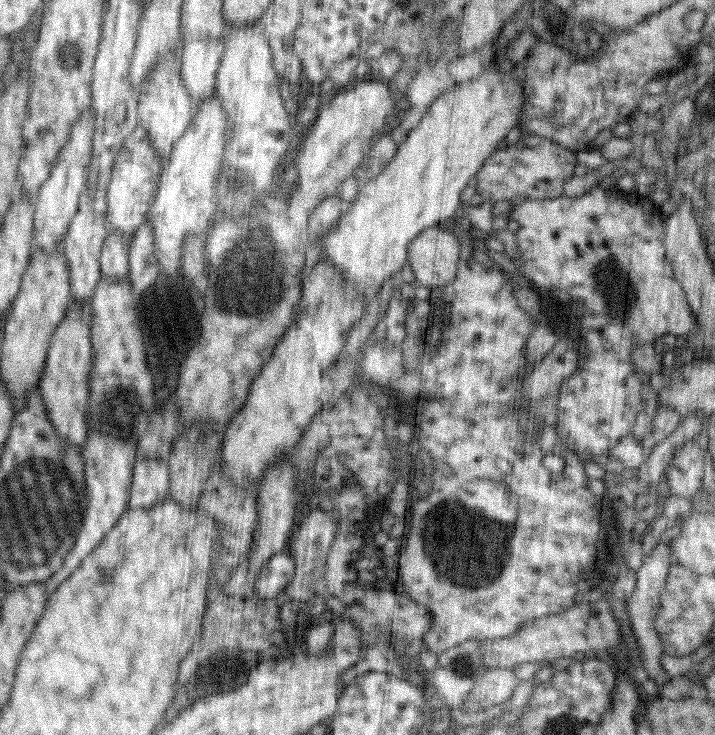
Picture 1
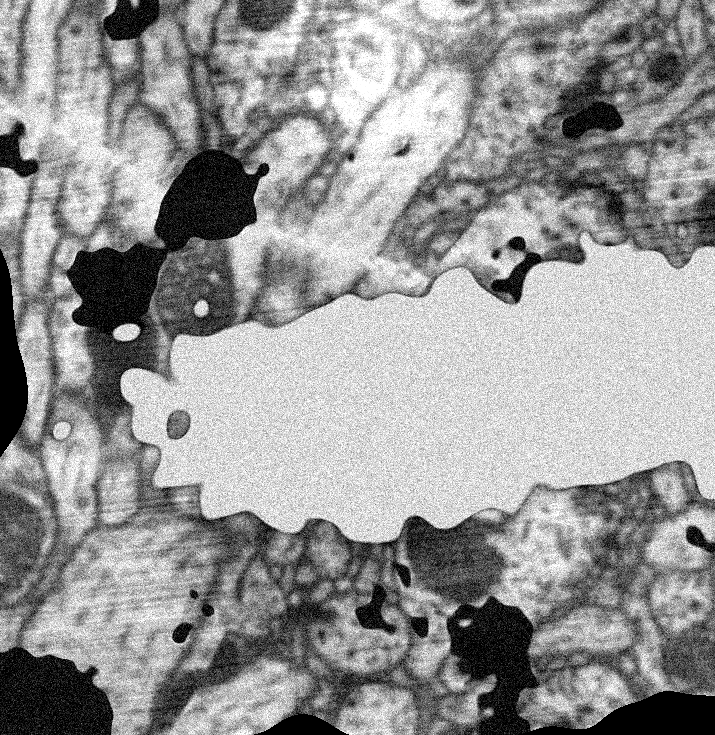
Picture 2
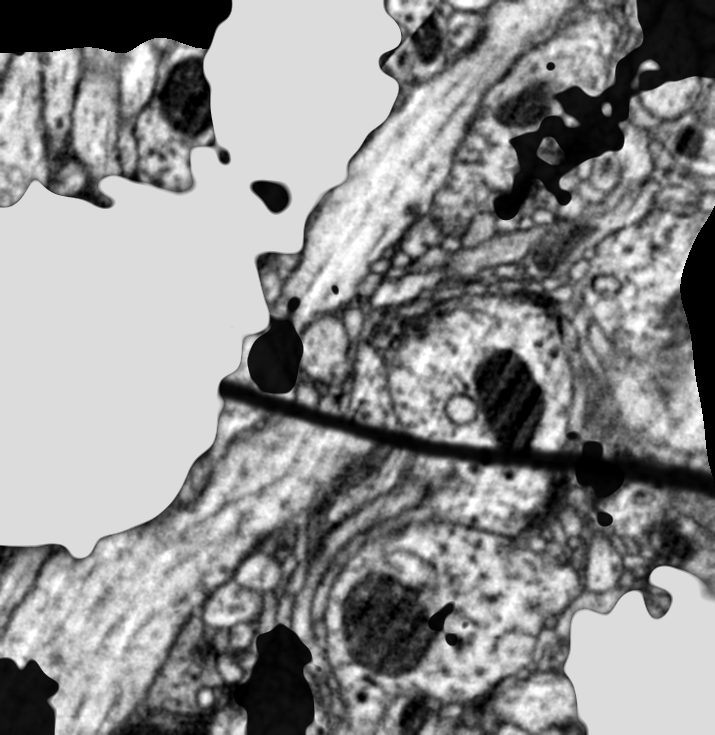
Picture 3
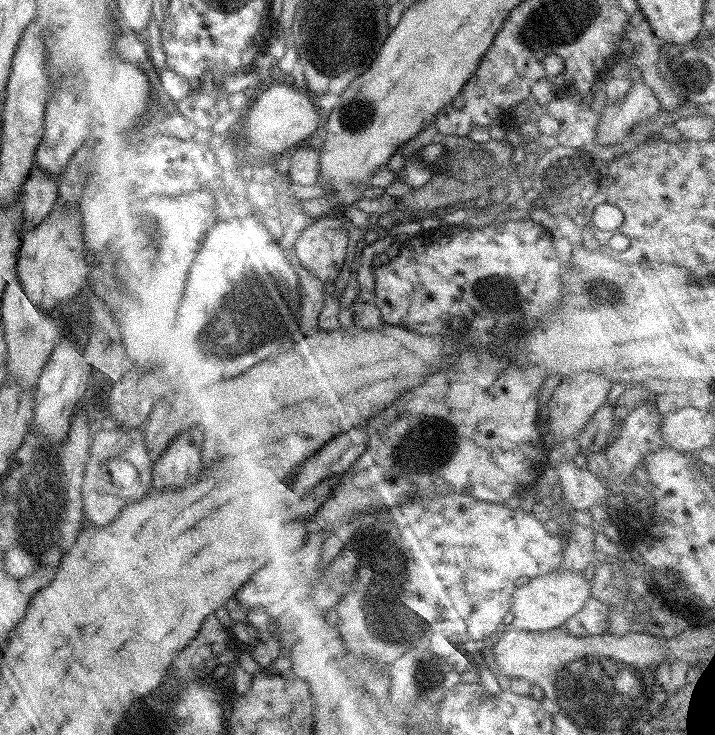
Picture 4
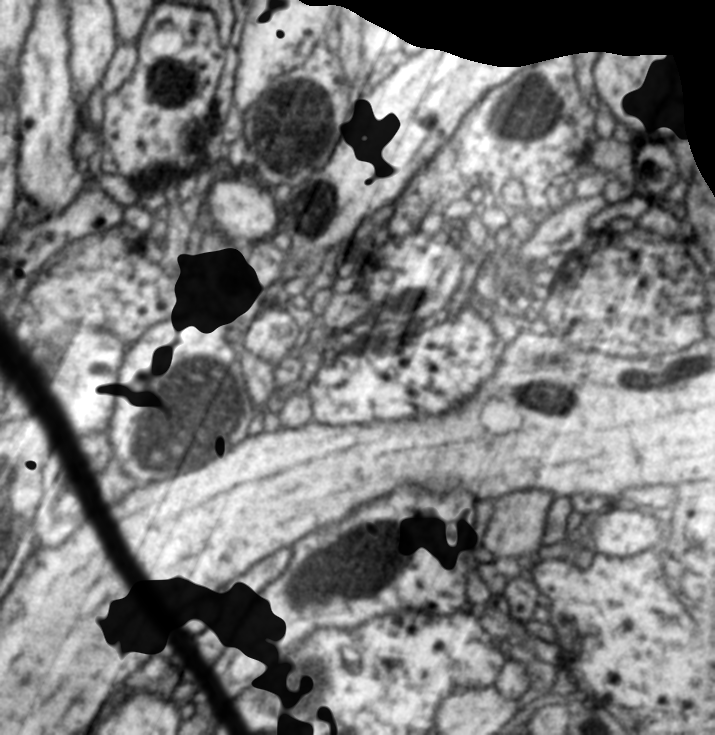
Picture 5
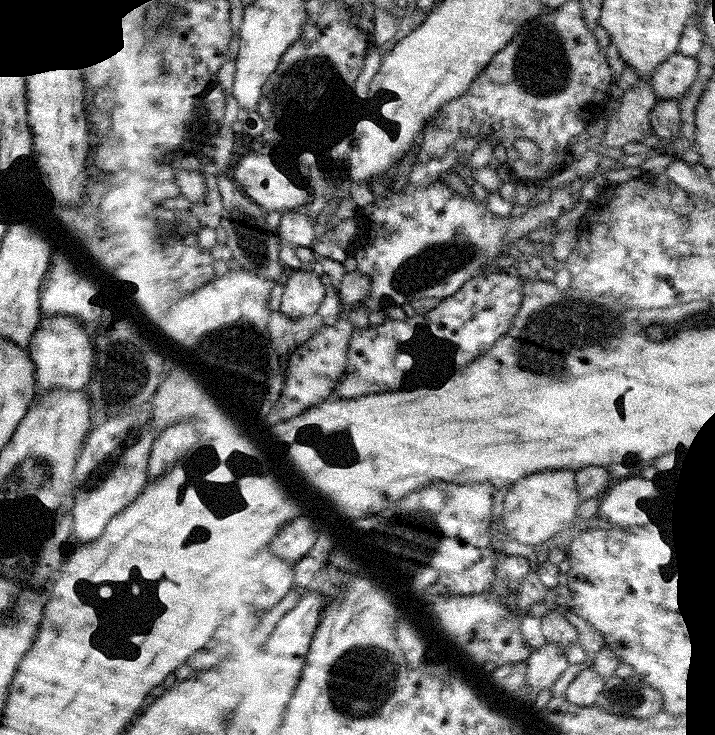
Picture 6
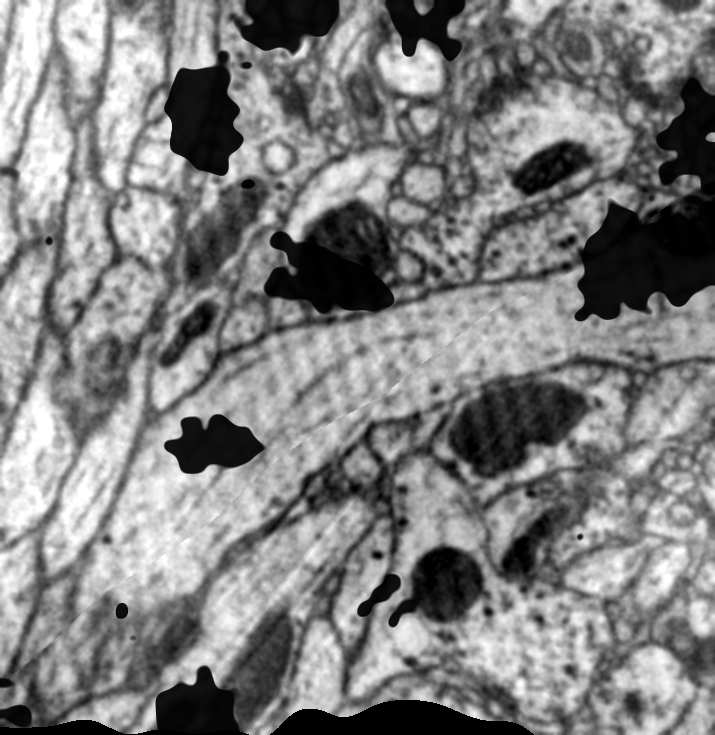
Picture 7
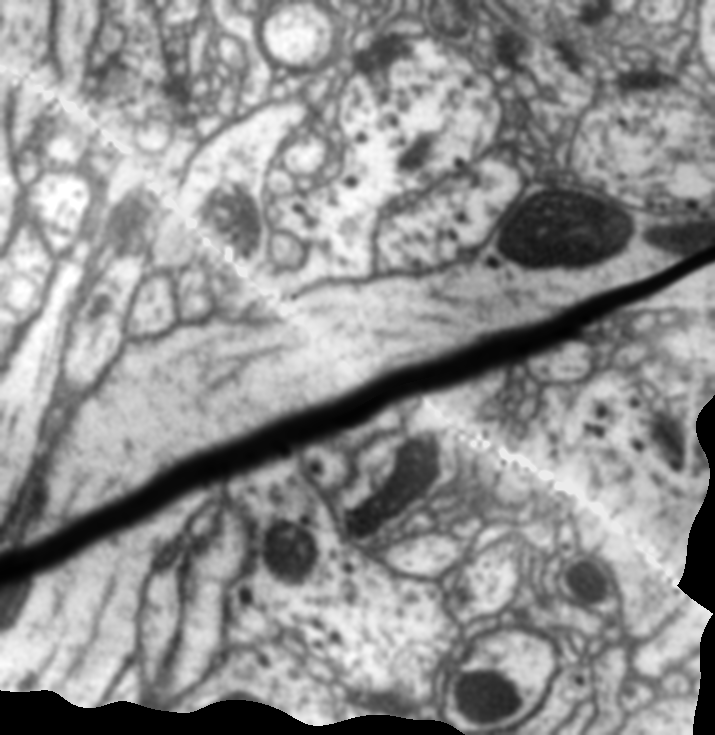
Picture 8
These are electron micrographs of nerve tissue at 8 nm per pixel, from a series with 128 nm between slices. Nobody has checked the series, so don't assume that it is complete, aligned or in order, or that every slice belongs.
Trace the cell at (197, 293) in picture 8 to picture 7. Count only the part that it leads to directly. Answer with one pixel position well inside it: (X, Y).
(286, 310)

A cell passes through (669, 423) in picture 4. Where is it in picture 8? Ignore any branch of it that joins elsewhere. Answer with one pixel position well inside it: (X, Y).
(559, 359)

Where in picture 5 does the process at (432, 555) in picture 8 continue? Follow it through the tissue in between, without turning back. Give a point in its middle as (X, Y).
(477, 714)

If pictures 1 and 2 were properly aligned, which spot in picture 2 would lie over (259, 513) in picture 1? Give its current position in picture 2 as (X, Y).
(223, 536)

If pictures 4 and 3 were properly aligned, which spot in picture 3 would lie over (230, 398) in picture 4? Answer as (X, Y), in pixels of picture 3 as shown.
(247, 444)

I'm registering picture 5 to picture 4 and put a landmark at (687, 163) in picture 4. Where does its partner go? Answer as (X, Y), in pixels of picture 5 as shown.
(644, 263)

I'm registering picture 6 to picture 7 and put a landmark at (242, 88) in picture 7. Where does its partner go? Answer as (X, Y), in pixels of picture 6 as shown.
(109, 245)

